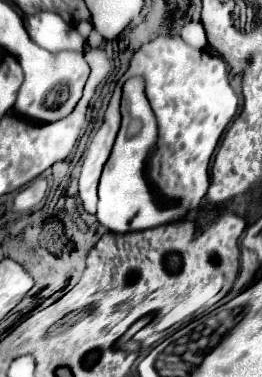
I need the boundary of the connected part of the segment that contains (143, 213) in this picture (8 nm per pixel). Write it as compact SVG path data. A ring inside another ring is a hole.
M140 77L128 79L124 83L120 113L122 113L122 127L116 137L110 159L104 165L98 185L98 213L96 213L98 221L112 233L130 233L182 219L188 211L180 205L160 207L154 201L148 183L144 179L144 161L156 143L156 117L146 101L144 81Z

